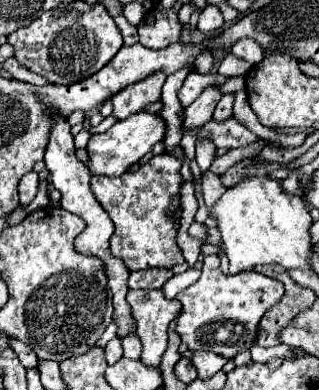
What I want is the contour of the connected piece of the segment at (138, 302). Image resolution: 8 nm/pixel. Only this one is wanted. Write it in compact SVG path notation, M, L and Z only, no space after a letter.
M129 290L127 302L129 302L131 312L135 316L135 322L137 322L136 334L142 343L141 362L147 364L147 366L159 368L161 356L163 356L168 345L168 328L163 328L163 326L167 326L171 320L177 318L179 302L165 298L163 290Z

